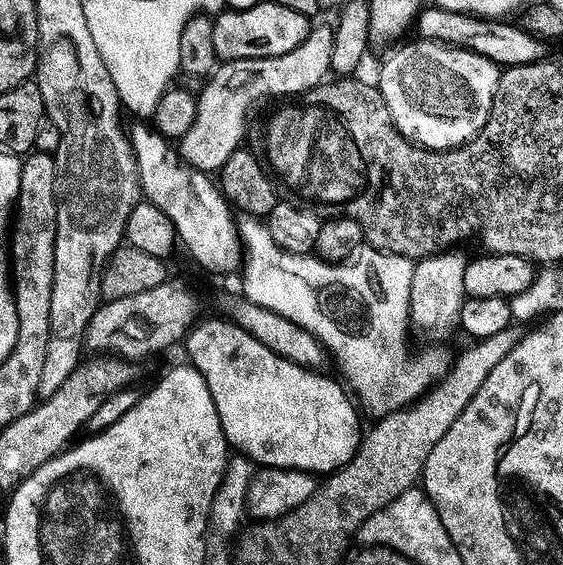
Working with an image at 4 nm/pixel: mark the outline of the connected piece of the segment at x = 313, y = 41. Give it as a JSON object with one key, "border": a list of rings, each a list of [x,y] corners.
{"border":[[[332,26],[312,28],[305,43],[301,43],[294,51],[289,51],[286,55],[270,56],[268,59],[233,60],[222,62],[211,77],[204,84],[205,89],[198,94],[198,117],[193,123],[193,127],[179,141],[179,154],[181,159],[190,167],[202,171],[205,174],[220,172],[225,163],[235,154],[236,150],[244,146],[244,139],[249,131],[248,123],[257,118],[269,101],[293,97],[295,95],[304,96],[314,92],[321,81],[330,76],[333,43],[335,42],[335,30]]]}

